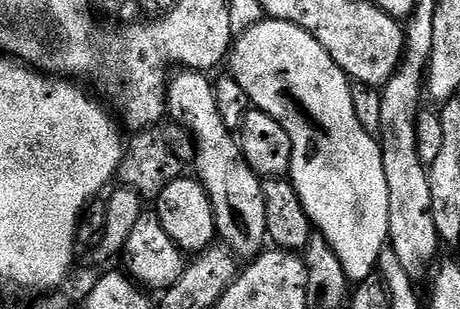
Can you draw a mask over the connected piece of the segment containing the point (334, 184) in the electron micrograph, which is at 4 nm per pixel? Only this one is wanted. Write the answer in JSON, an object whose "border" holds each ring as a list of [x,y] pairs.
{"border":[[[265,18],[244,32],[233,42],[226,60],[232,79],[242,85],[249,104],[255,110],[266,113],[286,129],[292,146],[290,180],[304,206],[311,226],[330,241],[346,277],[353,284],[373,278],[376,262],[386,251],[390,229],[390,189],[386,189],[386,169],[382,169],[380,144],[366,129],[354,113],[352,83],[339,67],[298,25]]]}

